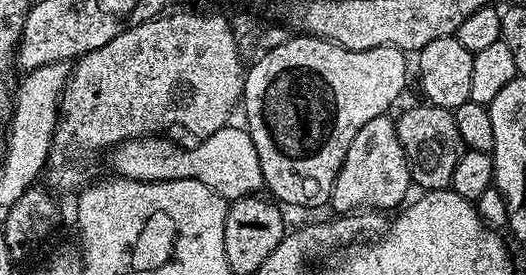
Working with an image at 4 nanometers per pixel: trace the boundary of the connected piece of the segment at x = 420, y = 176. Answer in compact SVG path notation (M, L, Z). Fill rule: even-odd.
M420 106L409 107L401 116L396 116L399 145L403 145L403 153L409 162L410 180L416 186L418 183L422 192L443 191L452 188L455 165L459 165L459 157L467 143L461 136L458 116L454 112L442 107Z

